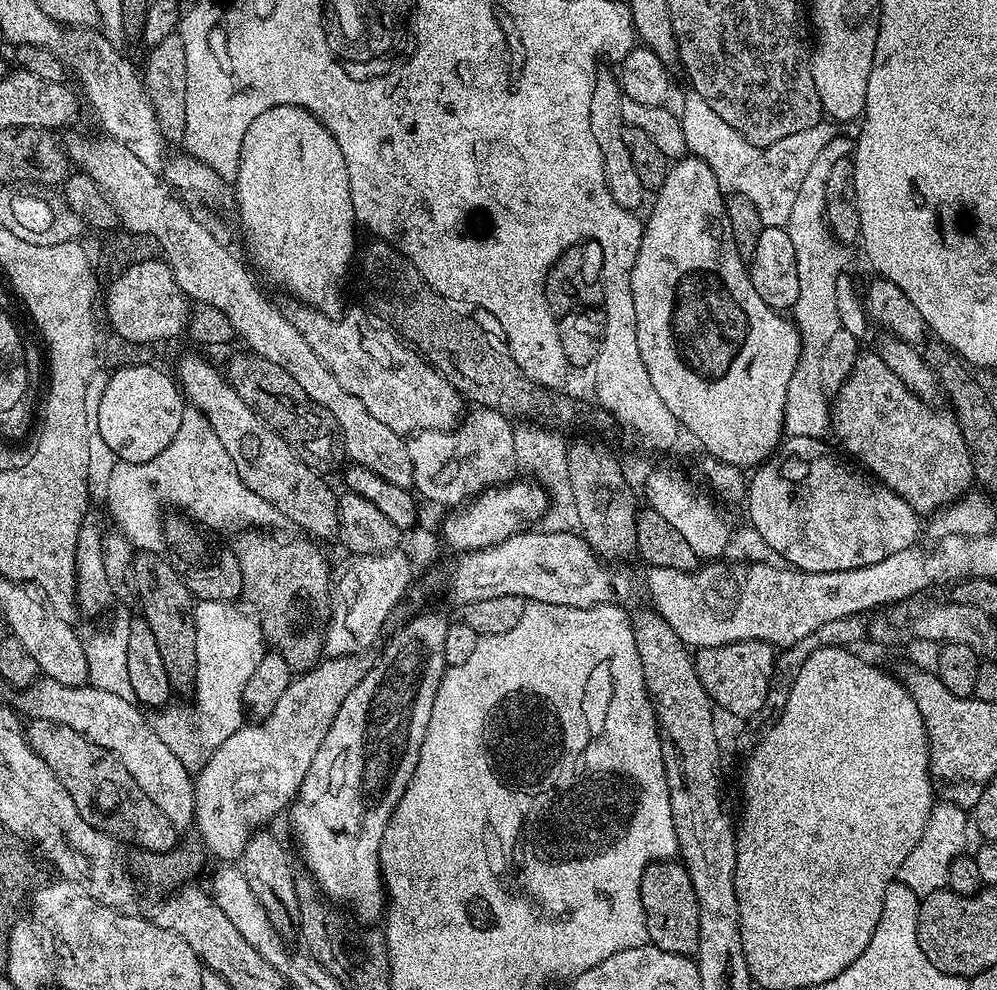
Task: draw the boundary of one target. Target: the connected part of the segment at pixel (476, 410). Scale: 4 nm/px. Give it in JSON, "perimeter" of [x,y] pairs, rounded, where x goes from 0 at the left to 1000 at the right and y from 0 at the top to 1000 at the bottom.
{"perimeter":[[[474,411],[452,436],[416,437],[408,451],[416,496],[446,511],[464,511],[490,493],[515,488],[520,481],[515,425],[490,412]]]}

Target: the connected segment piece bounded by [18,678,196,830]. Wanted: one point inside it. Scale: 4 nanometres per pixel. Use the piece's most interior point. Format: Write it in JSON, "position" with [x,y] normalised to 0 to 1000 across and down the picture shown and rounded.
{"position":[114,729]}

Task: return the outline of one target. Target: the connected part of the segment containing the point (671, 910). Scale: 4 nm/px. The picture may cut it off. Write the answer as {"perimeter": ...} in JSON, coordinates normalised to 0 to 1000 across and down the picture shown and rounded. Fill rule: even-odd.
{"perimeter":[[[677,868],[651,873],[642,888],[642,910],[652,953],[672,964],[694,966],[700,956],[700,907],[685,872]]]}

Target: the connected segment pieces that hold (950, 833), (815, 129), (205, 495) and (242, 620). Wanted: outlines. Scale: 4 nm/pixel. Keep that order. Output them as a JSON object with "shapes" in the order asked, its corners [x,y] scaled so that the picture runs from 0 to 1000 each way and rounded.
{"shapes":[[[[940,811],[929,830],[925,846],[921,846],[917,859],[909,863],[909,871],[905,871],[902,892],[908,893],[920,907],[950,898],[953,875],[959,866],[968,860],[967,852],[971,848],[971,836],[973,840],[973,824],[968,817],[962,816],[960,812]]],[[[687,93],[686,109],[690,112],[688,132],[691,138],[706,137],[707,143],[714,145],[712,165],[723,194],[752,200],[752,204],[756,204],[760,211],[760,220],[764,220],[767,230],[788,230],[805,180],[828,145],[841,137],[840,126],[823,123],[812,127],[812,131],[784,139],[784,143],[758,149],[740,131],[736,131],[736,127],[724,123],[724,119],[720,119],[720,115],[716,115],[716,111],[712,111],[712,107],[708,107],[708,103],[698,93]]],[[[186,411],[183,430],[179,430],[179,438],[172,440],[166,455],[150,463],[150,467],[141,469],[141,473],[136,473],[136,477],[128,477],[128,473],[119,473],[117,468],[113,468],[108,481],[108,517],[116,524],[115,532],[123,537],[137,555],[160,558],[165,553],[162,518],[160,519],[164,509],[174,509],[174,514],[188,519],[194,526],[202,530],[214,529],[217,533],[245,535],[250,531],[278,528],[277,516],[266,505],[259,503],[255,495],[245,490],[243,483],[239,483],[235,467],[231,467],[231,459],[227,459],[223,446],[219,446],[219,438],[215,438],[211,426],[198,412]]],[[[197,606],[197,619],[195,620],[195,632],[197,633],[197,647],[199,648],[199,669],[197,670],[197,690],[195,692],[195,700],[197,699],[197,707],[201,711],[238,711],[244,712],[243,697],[247,697],[247,688],[251,685],[251,681],[255,681],[255,677],[259,673],[259,669],[264,665],[267,658],[267,647],[265,637],[261,634],[261,627],[248,613],[240,614],[241,610],[237,608],[229,609],[227,607],[205,607]]]]}

